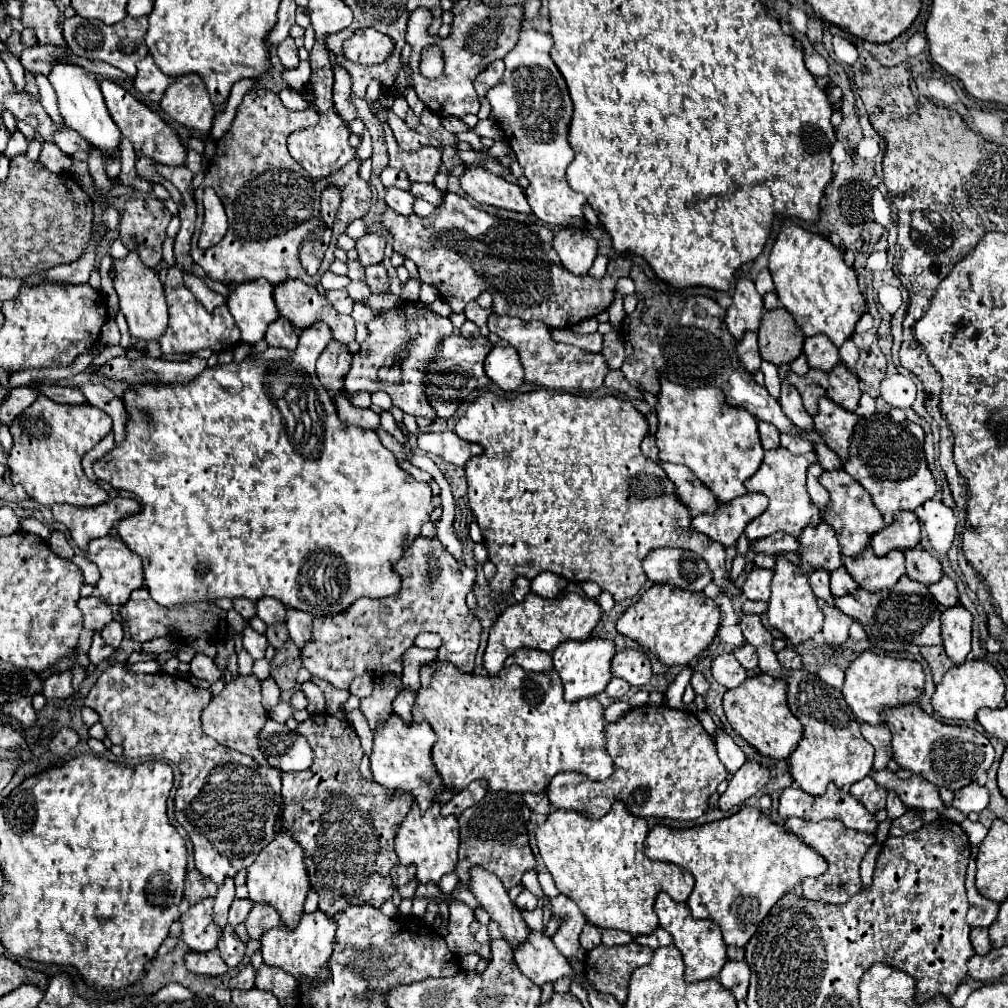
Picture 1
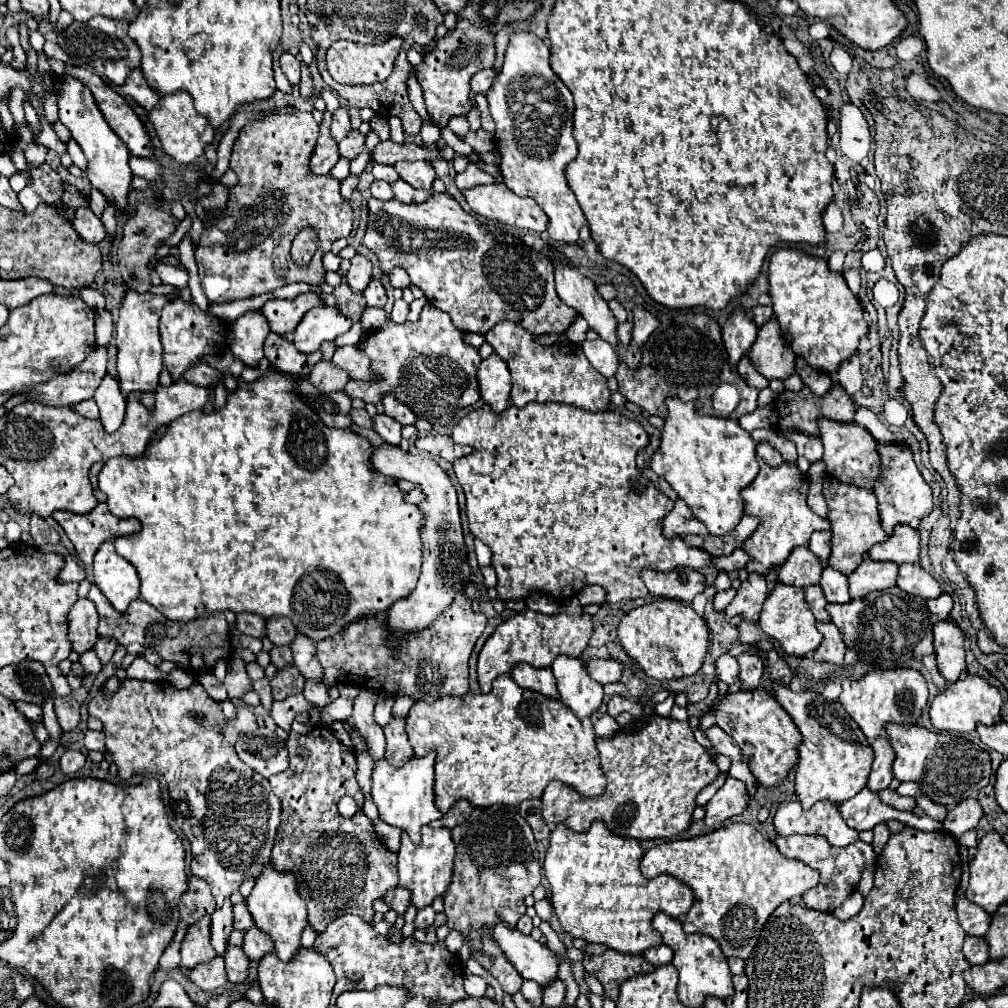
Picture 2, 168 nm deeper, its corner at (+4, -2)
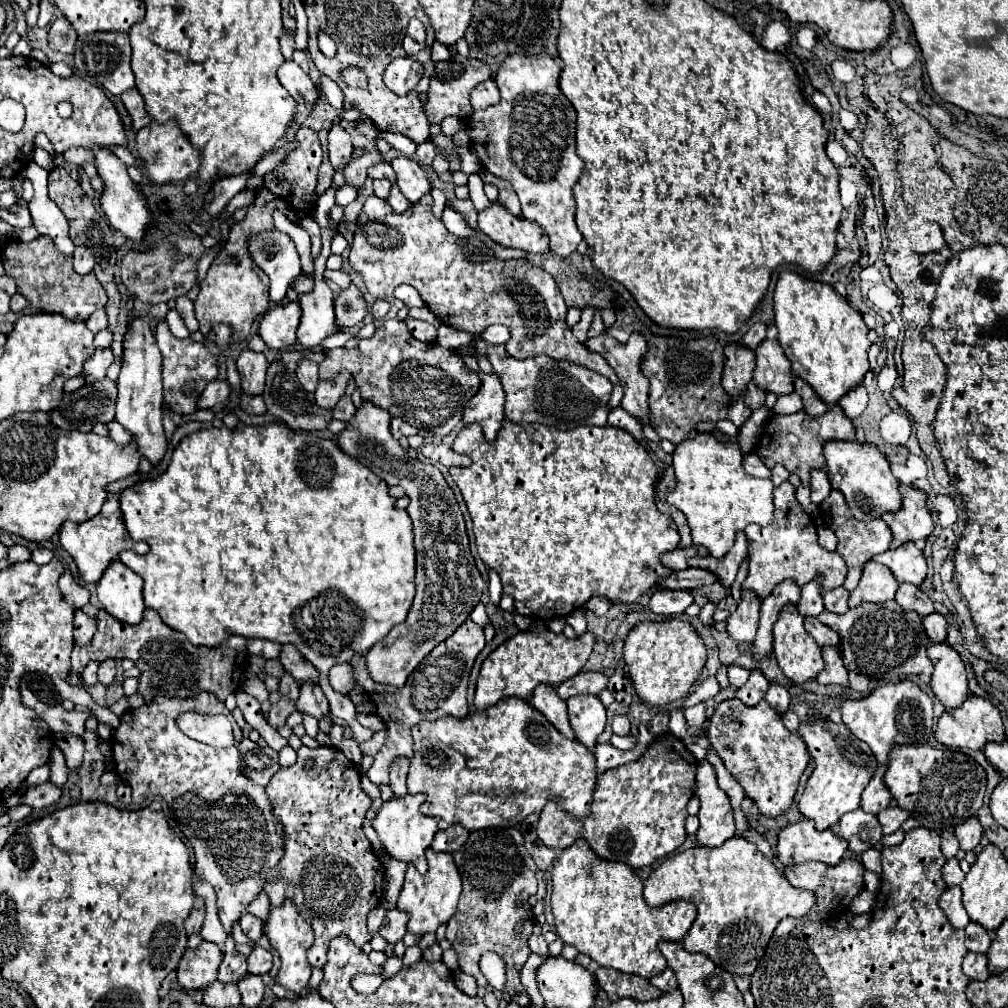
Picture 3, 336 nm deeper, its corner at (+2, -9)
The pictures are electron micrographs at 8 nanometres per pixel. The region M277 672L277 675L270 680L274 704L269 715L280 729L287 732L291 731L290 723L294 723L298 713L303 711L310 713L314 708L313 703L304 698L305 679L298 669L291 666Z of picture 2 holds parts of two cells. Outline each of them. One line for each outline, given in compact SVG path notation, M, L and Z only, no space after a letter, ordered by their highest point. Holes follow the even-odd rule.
M291 666L277 672L277 675L270 680L274 702L286 700L293 695L303 694L305 679L302 678L298 669Z
M297 694L286 698L283 701L274 702L269 713L276 725L284 731L291 731L290 723L294 723L295 716L303 711L308 713L314 710L313 703L304 698L303 694Z

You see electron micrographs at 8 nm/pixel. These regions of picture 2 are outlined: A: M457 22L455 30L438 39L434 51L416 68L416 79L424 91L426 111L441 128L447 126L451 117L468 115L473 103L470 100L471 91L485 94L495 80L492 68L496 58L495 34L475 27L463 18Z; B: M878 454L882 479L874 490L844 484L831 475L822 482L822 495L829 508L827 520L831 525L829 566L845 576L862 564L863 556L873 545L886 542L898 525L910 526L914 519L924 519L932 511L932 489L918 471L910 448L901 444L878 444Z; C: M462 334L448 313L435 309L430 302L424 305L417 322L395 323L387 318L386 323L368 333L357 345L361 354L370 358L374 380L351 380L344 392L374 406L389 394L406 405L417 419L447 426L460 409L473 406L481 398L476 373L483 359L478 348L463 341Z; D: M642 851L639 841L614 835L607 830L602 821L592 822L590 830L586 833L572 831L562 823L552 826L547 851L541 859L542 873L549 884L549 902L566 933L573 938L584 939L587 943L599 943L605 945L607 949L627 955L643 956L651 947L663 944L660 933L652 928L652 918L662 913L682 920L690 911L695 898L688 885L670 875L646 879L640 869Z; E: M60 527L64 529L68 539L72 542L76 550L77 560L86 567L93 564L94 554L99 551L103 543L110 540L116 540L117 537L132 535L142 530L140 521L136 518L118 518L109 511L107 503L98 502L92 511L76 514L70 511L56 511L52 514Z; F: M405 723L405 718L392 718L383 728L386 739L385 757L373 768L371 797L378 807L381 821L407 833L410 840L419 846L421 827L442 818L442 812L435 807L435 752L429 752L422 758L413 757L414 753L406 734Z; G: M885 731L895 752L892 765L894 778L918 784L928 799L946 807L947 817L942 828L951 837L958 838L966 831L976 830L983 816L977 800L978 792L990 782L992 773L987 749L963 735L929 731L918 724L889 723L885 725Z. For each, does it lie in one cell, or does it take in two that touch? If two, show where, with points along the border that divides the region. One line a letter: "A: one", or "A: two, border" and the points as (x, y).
A: two, border (491, 68), (479, 70), (469, 79), (471, 90)
B: two, border (871, 491), (876, 497), (881, 528), (888, 536)
C: one
D: one
E: one
F: two, border (383, 758), (397, 767), (412, 758)
G: two, border (976, 798), (969, 797), (961, 800), (947, 811)

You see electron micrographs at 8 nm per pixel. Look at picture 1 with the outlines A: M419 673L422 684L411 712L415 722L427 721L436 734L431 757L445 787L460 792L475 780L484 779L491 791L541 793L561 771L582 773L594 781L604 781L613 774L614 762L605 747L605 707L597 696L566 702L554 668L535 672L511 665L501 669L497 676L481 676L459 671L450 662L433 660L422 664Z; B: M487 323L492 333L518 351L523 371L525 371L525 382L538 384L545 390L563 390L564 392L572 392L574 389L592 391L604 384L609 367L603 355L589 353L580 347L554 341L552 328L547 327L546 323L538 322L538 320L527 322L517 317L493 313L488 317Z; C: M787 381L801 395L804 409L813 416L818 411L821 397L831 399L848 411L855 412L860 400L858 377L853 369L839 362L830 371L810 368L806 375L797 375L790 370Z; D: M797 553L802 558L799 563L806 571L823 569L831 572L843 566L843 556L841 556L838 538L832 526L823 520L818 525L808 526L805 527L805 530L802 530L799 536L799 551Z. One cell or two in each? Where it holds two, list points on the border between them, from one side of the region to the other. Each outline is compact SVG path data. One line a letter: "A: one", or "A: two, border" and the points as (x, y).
A: one
B: one
C: one
D: one

